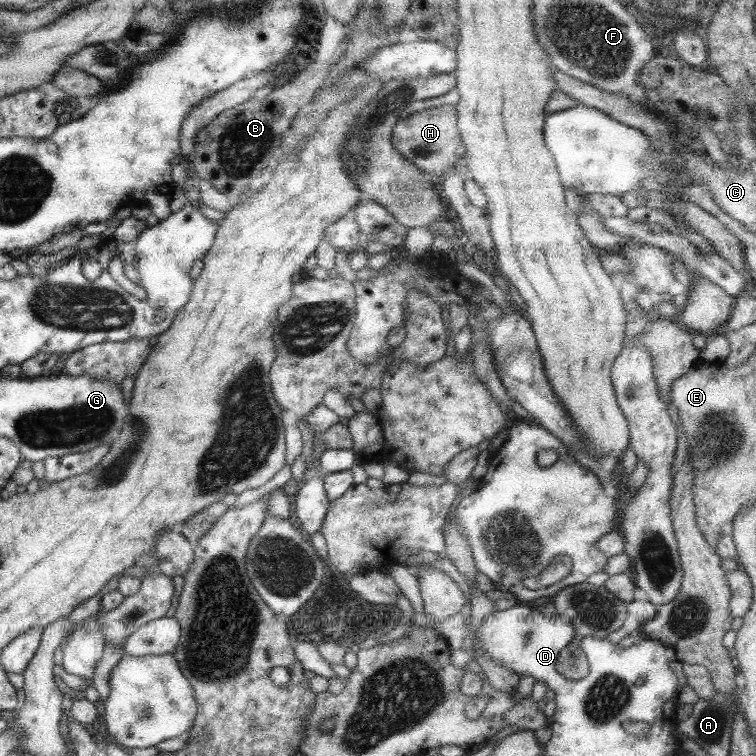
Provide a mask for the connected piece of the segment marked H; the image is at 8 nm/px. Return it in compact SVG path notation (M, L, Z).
M451 104L415 112L398 121L391 130L393 147L405 160L411 162L428 177L438 179L456 166L456 160L464 152L456 130L455 108Z

